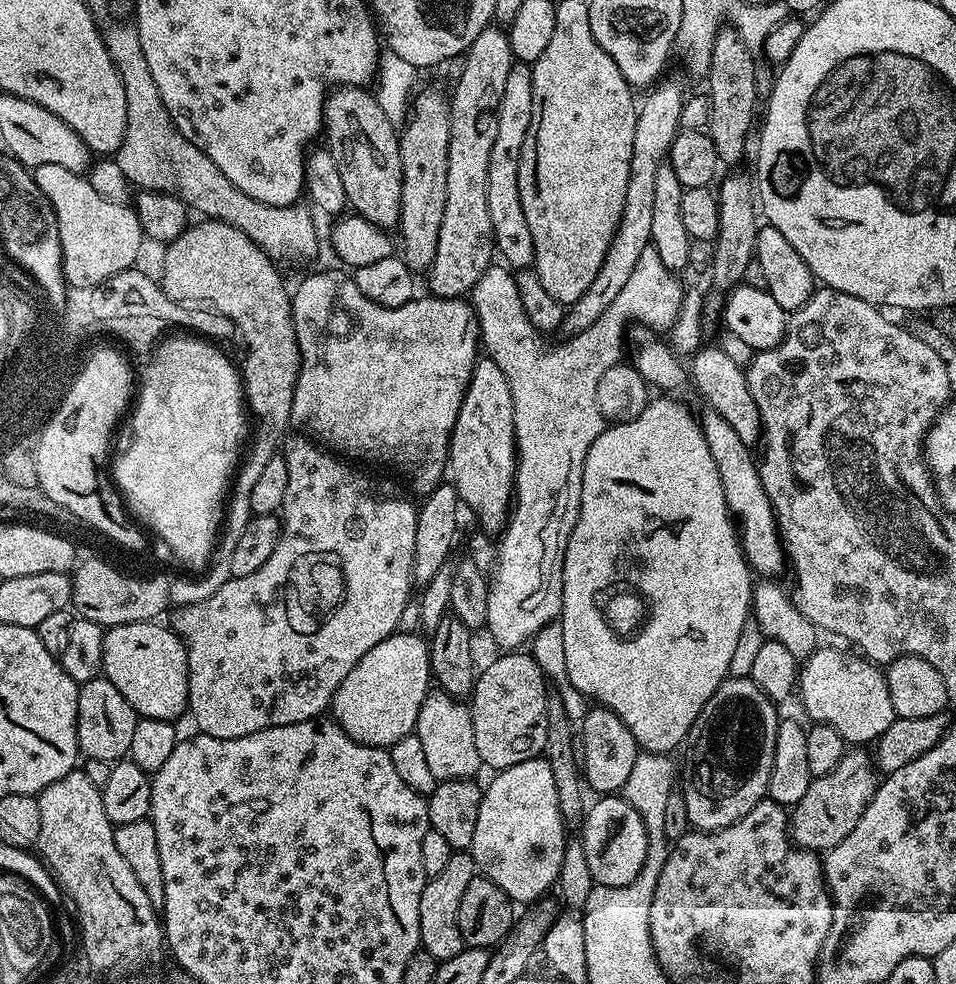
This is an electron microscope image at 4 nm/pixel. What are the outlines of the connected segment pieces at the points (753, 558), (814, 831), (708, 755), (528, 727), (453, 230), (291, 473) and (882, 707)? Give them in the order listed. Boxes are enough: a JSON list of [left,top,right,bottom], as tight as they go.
[[699,410,786,578],[790,751,878,850],[682,675,782,832],[470,650,549,770],[426,26,514,298],[170,434,418,740],[798,646,897,746]]

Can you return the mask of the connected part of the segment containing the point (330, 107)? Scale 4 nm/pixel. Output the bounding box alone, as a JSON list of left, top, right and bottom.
[323,86,402,230]

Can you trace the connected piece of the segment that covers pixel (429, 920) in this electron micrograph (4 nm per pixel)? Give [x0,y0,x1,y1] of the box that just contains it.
[420,850,477,962]

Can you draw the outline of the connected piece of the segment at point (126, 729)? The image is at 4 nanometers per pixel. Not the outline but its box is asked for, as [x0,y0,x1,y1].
[76,678,136,762]

